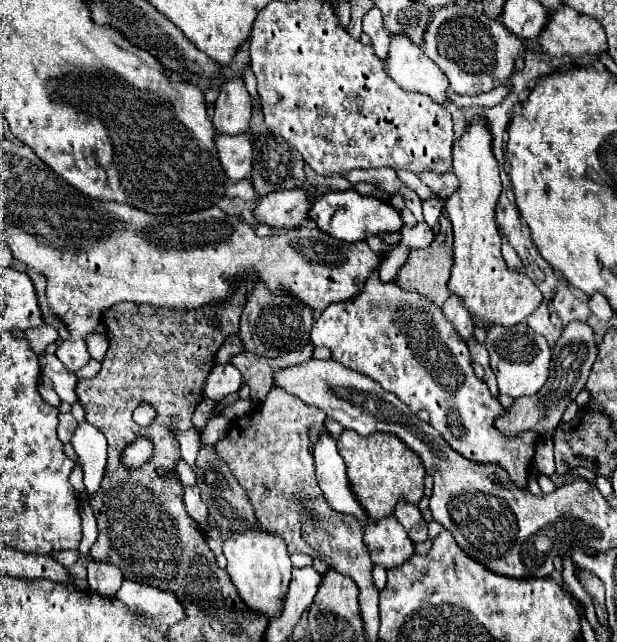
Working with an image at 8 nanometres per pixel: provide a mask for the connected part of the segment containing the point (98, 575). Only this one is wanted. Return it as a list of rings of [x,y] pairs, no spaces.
[[[91,560],[86,568],[88,568],[88,586],[92,592],[112,598],[116,590],[122,586],[124,576],[116,566],[108,562]]]

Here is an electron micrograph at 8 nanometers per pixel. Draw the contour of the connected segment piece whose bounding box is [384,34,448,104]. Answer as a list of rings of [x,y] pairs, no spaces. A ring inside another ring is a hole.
[[[390,34],[390,50],[384,58],[388,76],[402,88],[422,92],[436,102],[446,100],[448,80],[440,68],[424,56],[422,48],[404,34]]]

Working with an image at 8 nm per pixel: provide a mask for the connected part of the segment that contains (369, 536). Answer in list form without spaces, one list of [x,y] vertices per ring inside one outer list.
[[[396,516],[370,522],[364,530],[364,546],[370,552],[370,560],[386,570],[402,566],[414,554],[414,544]]]

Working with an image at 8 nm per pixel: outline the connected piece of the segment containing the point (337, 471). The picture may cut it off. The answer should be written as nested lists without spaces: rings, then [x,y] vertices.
[[[320,434],[320,438],[314,444],[314,460],[316,460],[316,480],[320,490],[326,496],[326,502],[342,512],[352,514],[358,520],[366,522],[366,514],[356,504],[356,496],[352,494],[346,478],[346,466],[344,460],[336,448],[336,440],[330,434]]]

